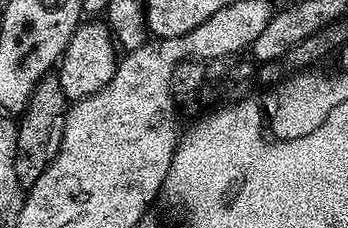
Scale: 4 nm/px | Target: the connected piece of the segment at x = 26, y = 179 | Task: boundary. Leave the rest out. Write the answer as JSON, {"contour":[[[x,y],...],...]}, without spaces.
{"contour":[[[55,72],[44,74],[34,87],[23,113],[18,117],[18,147],[16,148],[16,170],[21,189],[27,191],[34,183],[38,183],[42,171],[54,163],[58,155],[58,147],[62,147],[62,135],[66,127],[70,102],[62,91],[62,83]]]}

